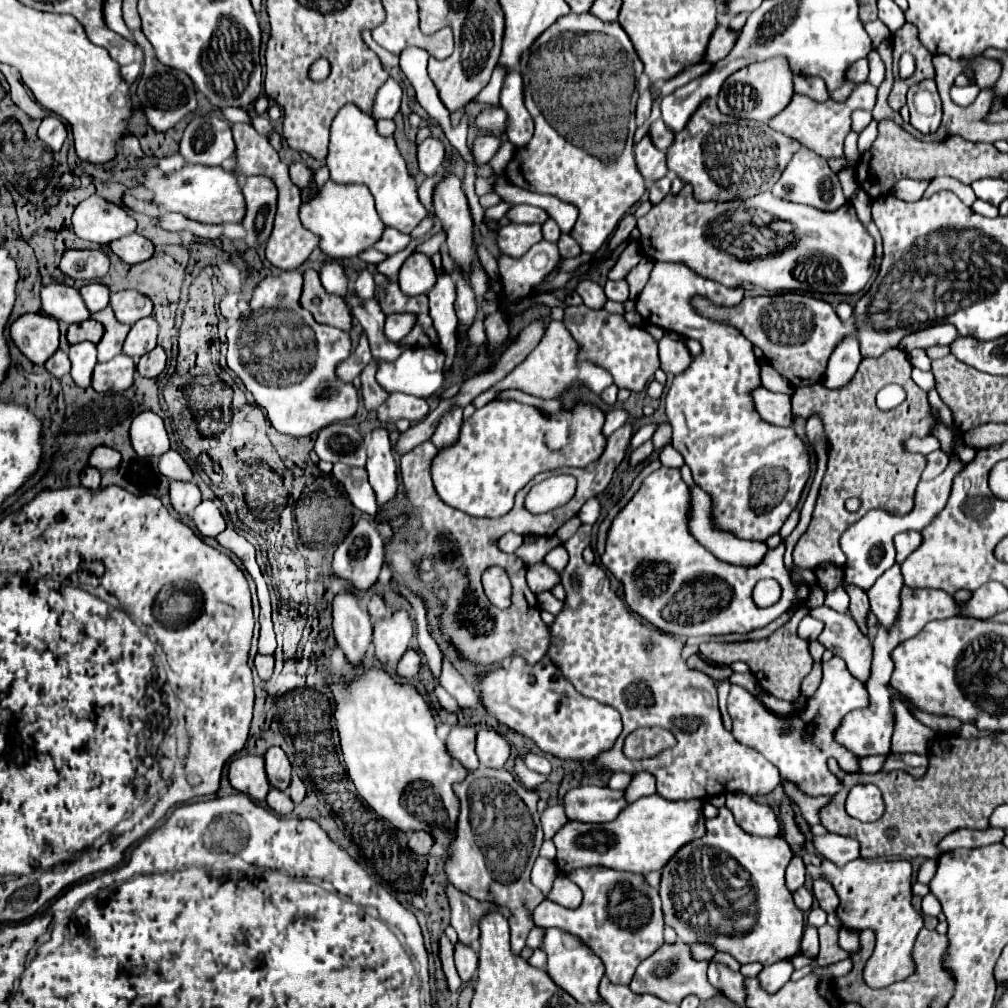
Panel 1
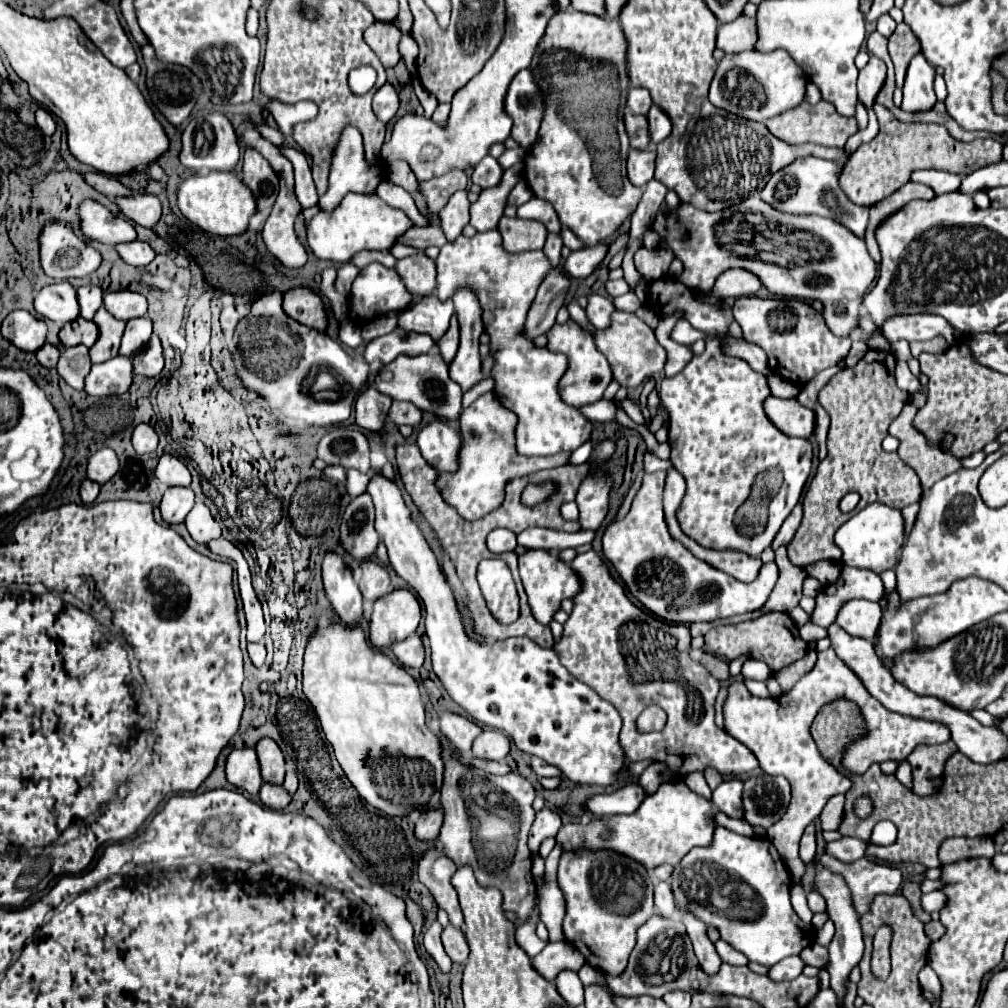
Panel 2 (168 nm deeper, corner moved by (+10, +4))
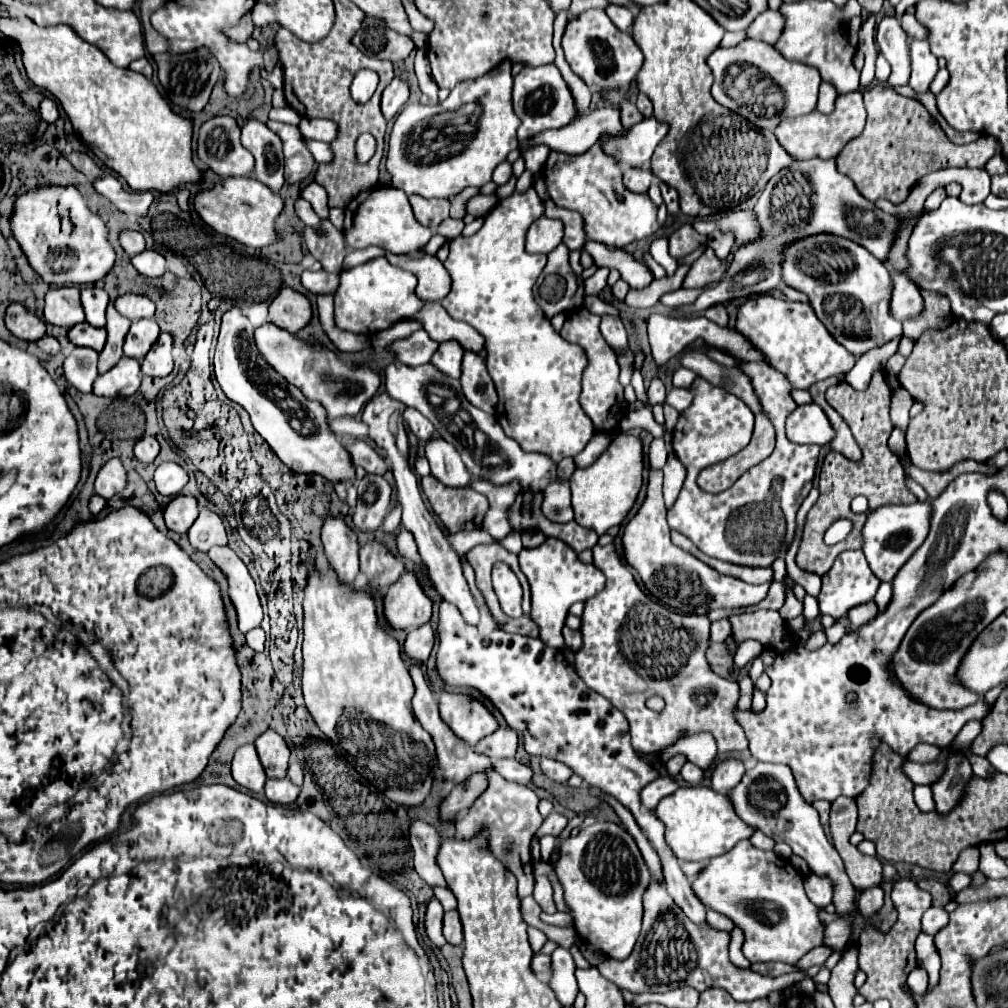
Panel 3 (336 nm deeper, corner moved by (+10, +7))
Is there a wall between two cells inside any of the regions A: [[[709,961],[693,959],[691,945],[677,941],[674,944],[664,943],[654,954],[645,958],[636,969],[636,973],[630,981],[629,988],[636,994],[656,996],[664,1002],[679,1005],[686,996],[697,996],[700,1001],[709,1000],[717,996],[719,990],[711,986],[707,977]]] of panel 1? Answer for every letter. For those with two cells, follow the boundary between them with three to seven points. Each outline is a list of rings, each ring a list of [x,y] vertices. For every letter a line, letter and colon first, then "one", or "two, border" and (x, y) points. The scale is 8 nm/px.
A: one

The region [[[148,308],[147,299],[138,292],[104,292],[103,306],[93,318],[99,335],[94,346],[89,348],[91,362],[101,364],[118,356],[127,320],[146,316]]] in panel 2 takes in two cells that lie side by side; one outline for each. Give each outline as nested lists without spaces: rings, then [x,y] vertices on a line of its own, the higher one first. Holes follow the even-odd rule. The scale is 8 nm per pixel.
[[[131,290],[104,292],[103,305],[106,311],[123,321],[146,316],[149,308],[145,296]]]
[[[104,305],[98,309],[93,321],[98,326],[99,335],[94,346],[89,348],[89,353],[93,364],[101,364],[119,355],[127,321],[115,318]]]

